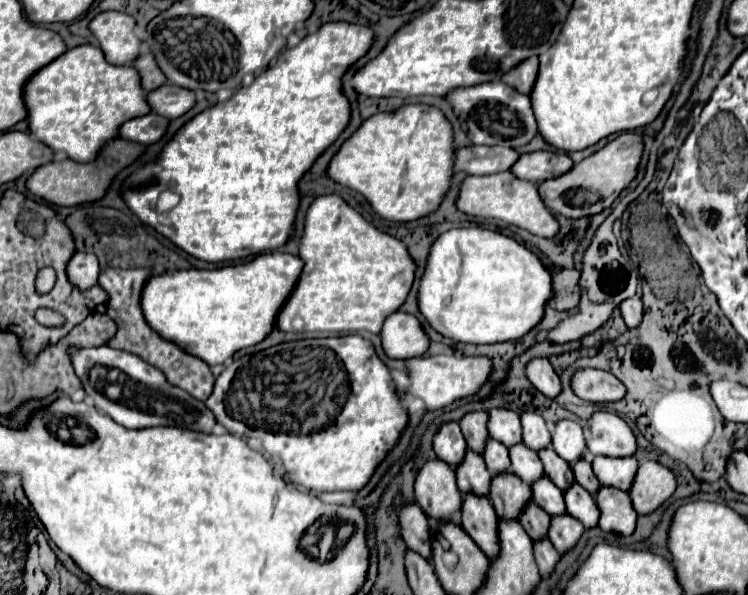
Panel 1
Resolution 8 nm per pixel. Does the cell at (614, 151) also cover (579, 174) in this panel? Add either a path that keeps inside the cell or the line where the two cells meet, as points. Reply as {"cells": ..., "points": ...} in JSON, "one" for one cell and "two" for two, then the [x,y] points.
{"cells":"one","points":[[602,168]]}

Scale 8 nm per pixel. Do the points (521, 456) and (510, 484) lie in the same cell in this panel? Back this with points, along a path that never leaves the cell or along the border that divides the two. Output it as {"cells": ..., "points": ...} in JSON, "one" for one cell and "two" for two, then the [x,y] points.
{"cells":"two","points":[[510,472],[520,477],[522,481],[531,484]]}

